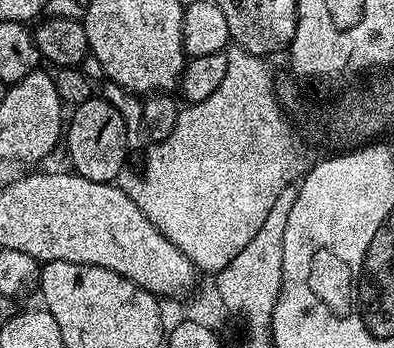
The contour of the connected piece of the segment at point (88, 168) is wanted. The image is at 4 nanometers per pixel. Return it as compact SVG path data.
M93 97L84 104L76 105L66 123L66 147L68 143L71 170L99 183L119 180L125 170L124 158L130 154L128 133L122 113L118 113L118 109L114 109L114 105L107 103L103 97Z

